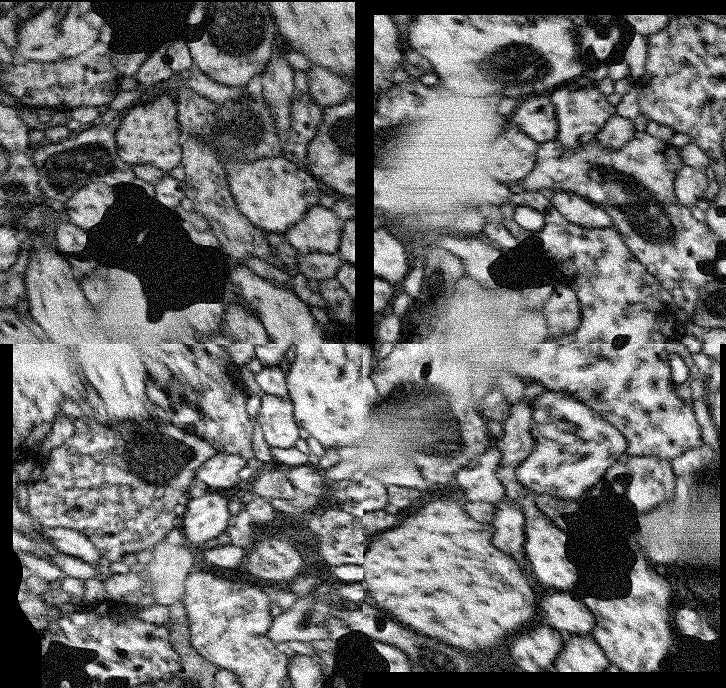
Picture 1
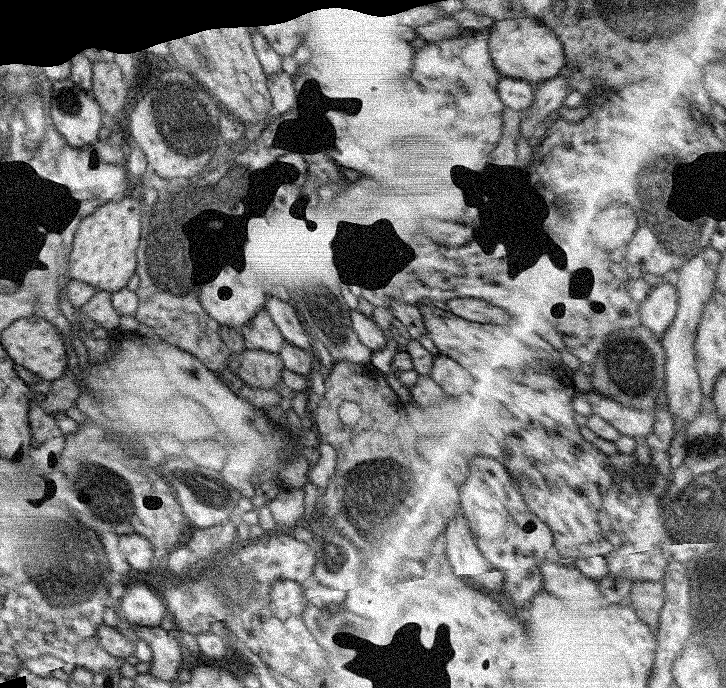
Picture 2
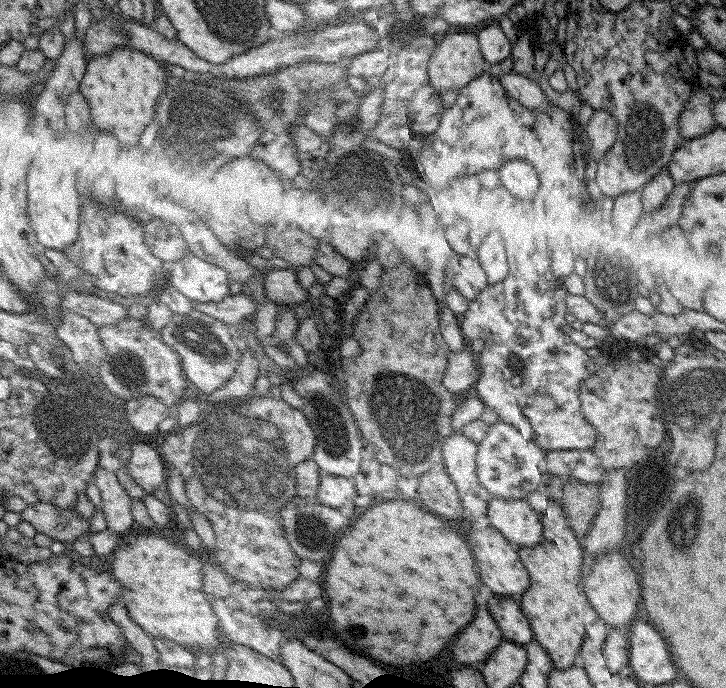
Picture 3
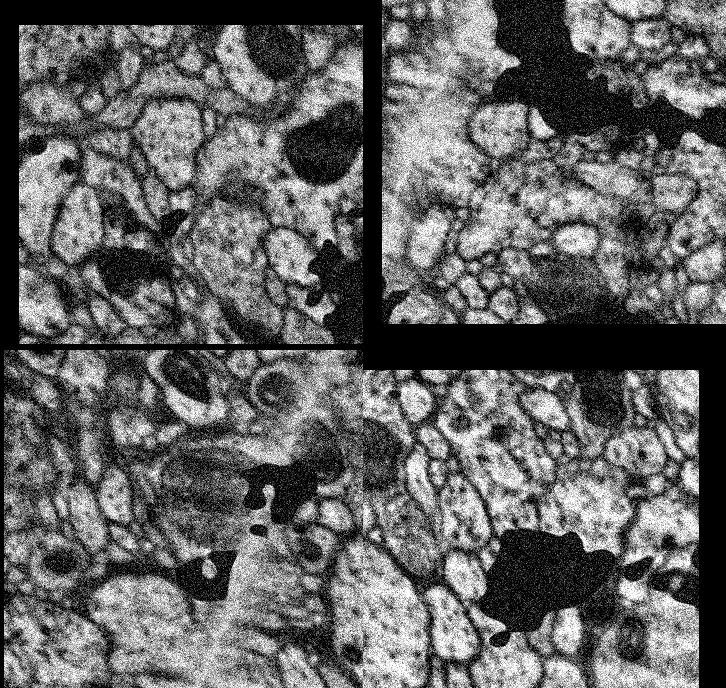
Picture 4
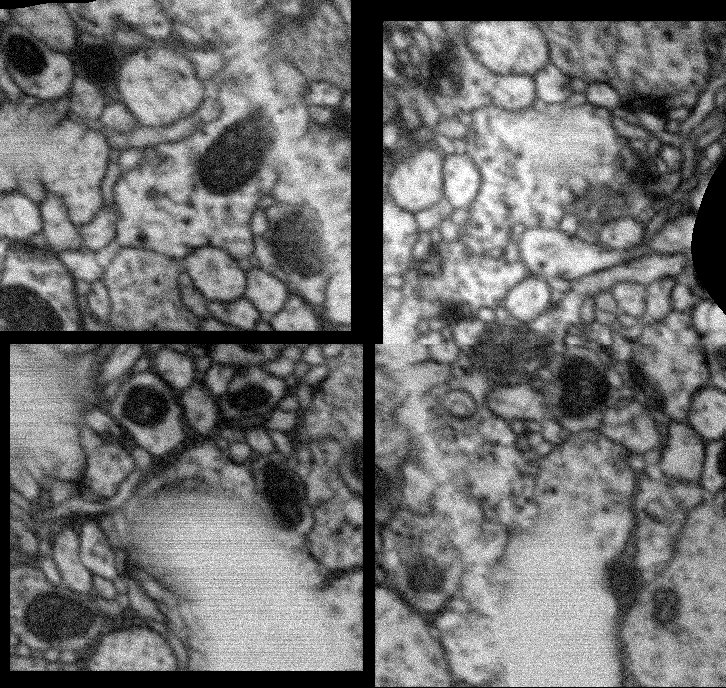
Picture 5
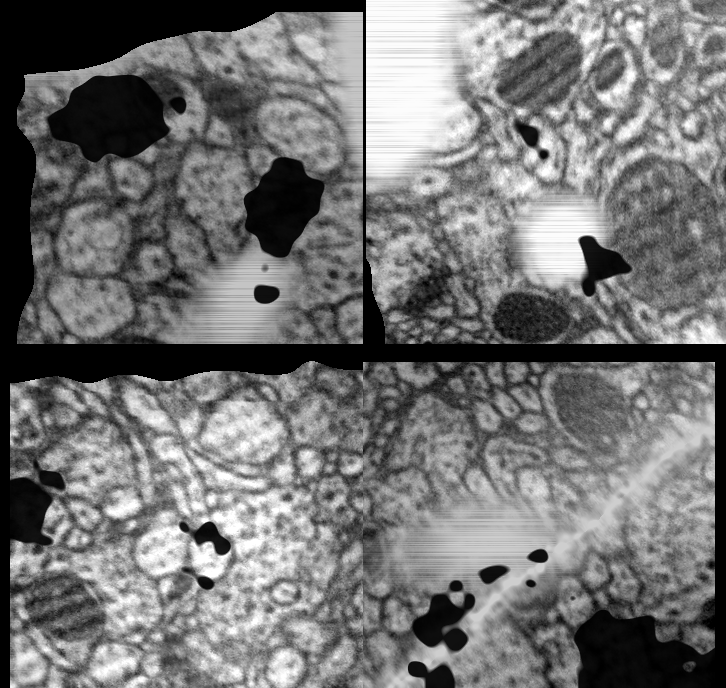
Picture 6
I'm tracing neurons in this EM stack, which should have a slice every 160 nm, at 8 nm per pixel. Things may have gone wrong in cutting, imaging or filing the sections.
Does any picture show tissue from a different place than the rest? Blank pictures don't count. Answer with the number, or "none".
none

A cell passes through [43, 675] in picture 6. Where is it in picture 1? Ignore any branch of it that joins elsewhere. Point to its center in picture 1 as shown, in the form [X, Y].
[385, 254]

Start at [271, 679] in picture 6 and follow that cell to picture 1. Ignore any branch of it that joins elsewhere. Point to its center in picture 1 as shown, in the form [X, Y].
[578, 210]

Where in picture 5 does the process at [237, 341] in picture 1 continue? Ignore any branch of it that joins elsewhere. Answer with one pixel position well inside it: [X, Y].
[178, 370]

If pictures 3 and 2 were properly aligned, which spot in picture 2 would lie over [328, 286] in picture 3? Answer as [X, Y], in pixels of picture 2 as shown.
[305, 410]

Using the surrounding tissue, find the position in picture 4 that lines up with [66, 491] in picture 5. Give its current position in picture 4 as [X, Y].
[94, 432]

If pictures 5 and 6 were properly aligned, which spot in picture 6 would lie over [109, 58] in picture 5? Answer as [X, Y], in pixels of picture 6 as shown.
[242, 94]

